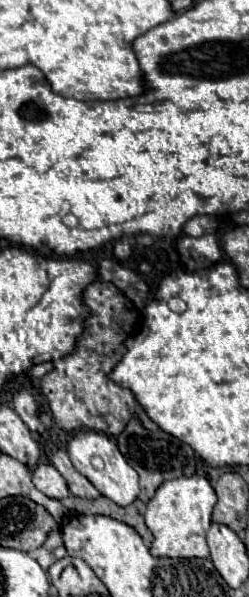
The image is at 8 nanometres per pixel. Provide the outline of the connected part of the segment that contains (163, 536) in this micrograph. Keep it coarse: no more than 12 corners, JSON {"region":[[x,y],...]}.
{"region":[[203,475],[147,503],[155,557],[209,557],[217,495]]}

